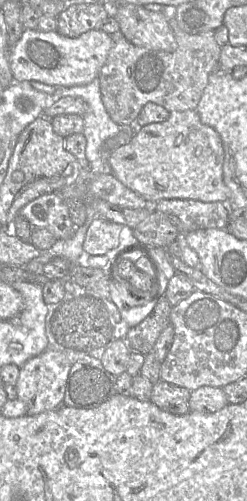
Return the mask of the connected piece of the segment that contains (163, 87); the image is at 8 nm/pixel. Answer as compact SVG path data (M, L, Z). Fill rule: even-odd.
M175 17L169 19L168 24L174 33L177 43L176 49L172 52L135 46L120 31L110 34L113 46L99 73L100 90L102 101L109 117L121 127L135 127L138 115L149 102L164 107L170 113L196 110L203 91L209 83L210 75L219 67L221 46L215 40L214 31L188 34L179 27Z

